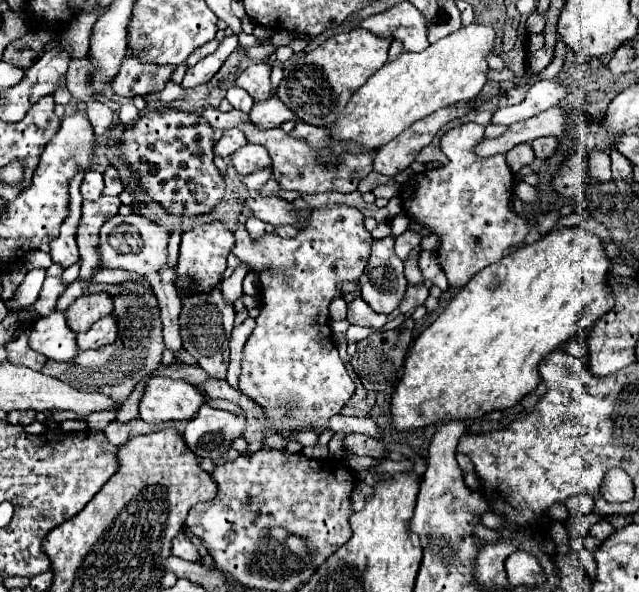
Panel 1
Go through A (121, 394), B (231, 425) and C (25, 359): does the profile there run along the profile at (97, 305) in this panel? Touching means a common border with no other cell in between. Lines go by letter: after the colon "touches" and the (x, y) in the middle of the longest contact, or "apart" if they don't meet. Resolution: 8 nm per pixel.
A: touches (112, 304)
B: apart
C: apart

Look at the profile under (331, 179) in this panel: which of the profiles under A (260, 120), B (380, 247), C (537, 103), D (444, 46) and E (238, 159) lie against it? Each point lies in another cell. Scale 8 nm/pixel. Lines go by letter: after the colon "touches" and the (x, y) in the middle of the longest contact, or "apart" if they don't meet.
A: touches (260, 127)
B: apart
C: apart
D: touches (359, 148)
E: touches (266, 151)

